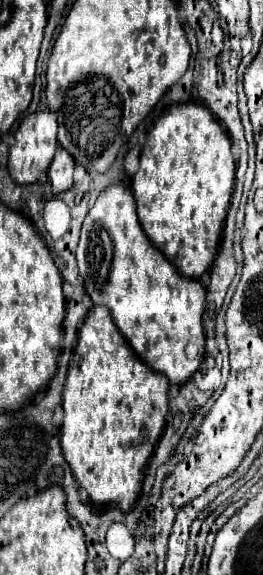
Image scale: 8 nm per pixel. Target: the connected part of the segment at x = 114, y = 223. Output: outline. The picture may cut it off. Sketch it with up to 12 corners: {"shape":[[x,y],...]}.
{"shape":[[128,187],[84,219],[94,305],[152,371],[188,383],[206,291],[156,251]]}

